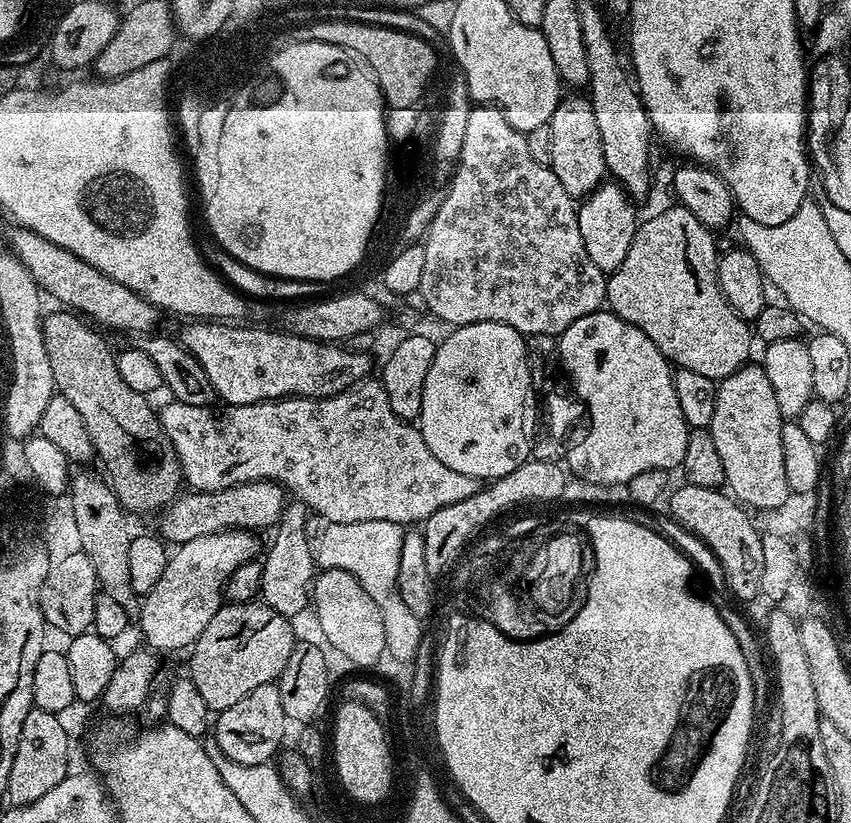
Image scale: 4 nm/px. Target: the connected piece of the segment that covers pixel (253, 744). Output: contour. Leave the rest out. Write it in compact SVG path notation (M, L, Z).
M271 683L258 686L258 690L250 690L246 698L241 698L236 705L218 713L214 720L214 737L223 754L234 762L246 766L266 764L281 751L284 724L286 717L282 710L282 694L279 687Z

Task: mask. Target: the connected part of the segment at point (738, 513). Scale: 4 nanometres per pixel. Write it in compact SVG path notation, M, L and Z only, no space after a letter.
M687 482L681 485L681 488L673 487L667 497L667 515L712 551L724 571L726 588L740 600L757 599L762 586L761 529L756 529L755 522L747 516L749 513L727 491Z

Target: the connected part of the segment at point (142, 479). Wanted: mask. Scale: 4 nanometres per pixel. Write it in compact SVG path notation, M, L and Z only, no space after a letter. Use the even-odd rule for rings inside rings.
M71 310L56 311L60 312L49 311L43 317L41 326L47 357L50 358L51 373L56 383L55 391L64 396L66 402L74 406L74 410L78 410L88 431L88 437L92 439L95 459L104 463L103 475L125 512L159 513L167 508L181 491L182 473L172 443L168 441L160 425L157 409L148 405L149 397L145 393L126 386L122 374L118 374L114 352L108 349L107 342L99 336L101 333L85 317Z

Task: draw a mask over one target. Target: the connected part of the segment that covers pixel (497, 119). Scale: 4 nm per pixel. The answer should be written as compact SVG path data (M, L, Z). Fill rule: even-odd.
M476 106L469 114L466 125L466 136L462 145L460 163L455 168L451 183L448 184L446 193L439 201L439 210L434 216L433 224L429 228L428 236L423 241L426 250L426 263L422 269L422 280L418 291L419 298L428 303L428 308L440 320L445 320L448 326L461 324L477 324L478 322L498 322L518 330L520 335L527 338L534 334L550 334L559 337L578 318L586 318L586 314L599 312L605 307L608 294L608 281L606 274L590 262L590 254L586 254L586 246L582 243L582 230L578 226L576 217L578 208L574 198L566 194L562 182L553 174L551 167L542 162L537 162L530 154L528 137L523 132L514 130L510 122L506 122L506 114L495 106Z

